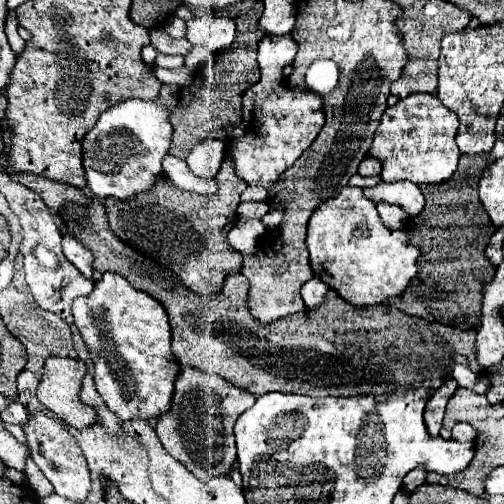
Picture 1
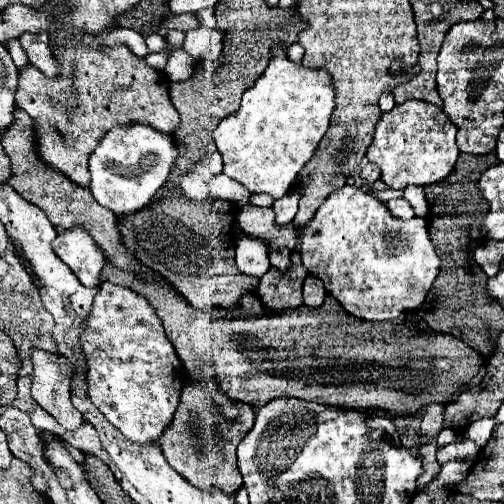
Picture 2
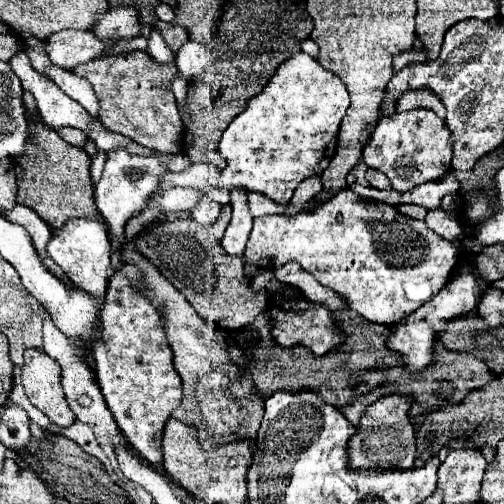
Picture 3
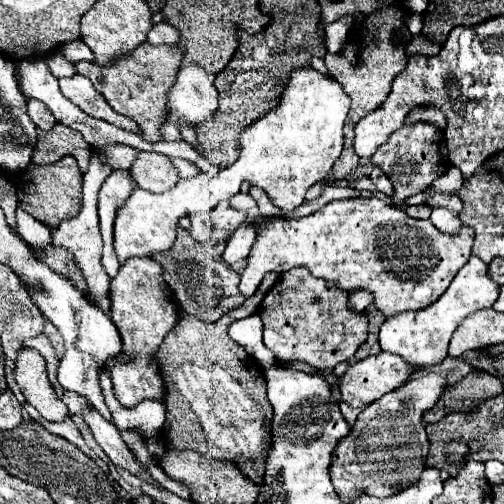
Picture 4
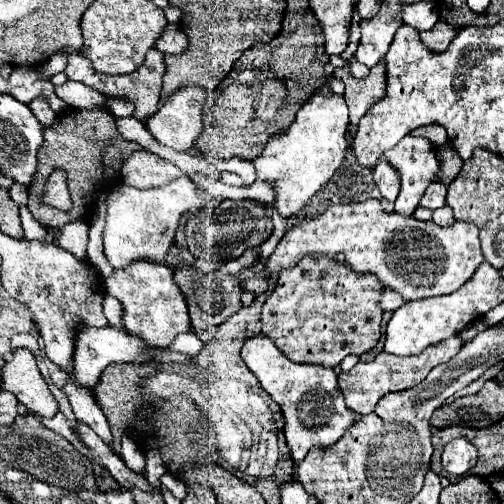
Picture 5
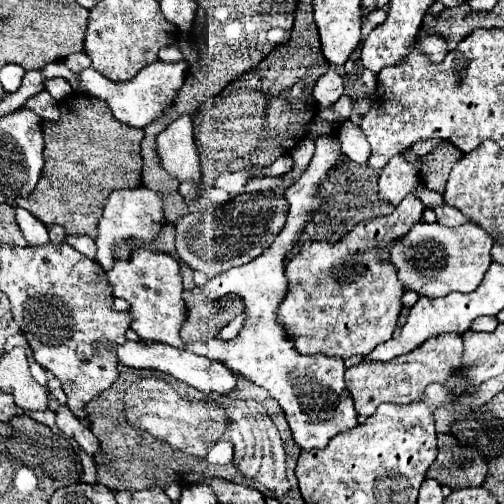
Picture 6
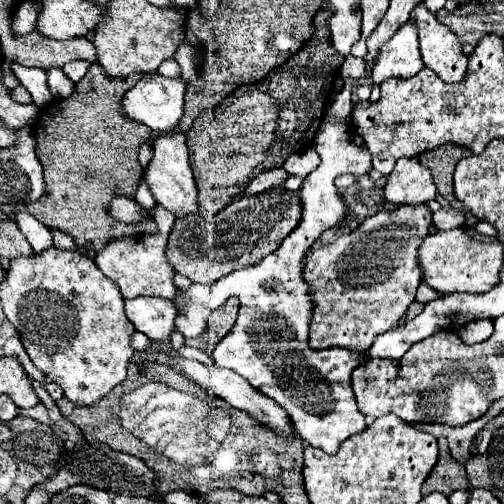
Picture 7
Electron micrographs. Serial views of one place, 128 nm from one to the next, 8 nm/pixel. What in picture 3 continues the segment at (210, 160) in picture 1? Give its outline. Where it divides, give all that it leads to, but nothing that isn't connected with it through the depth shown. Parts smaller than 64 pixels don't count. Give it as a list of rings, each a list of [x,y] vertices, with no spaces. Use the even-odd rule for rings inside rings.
[[[204,196],[198,204],[196,204],[196,210],[192,210],[192,218],[194,220],[198,220],[200,224],[214,224],[216,222],[216,218],[218,218],[218,214],[220,214],[220,204],[218,202],[214,202],[214,200],[210,200],[208,196]]]

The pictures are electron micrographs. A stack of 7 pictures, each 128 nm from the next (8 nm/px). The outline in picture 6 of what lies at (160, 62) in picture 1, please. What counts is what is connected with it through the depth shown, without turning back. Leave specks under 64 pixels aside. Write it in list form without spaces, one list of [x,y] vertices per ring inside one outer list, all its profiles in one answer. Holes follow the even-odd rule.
[[[172,44],[172,46],[166,46],[166,48],[160,48],[160,60],[162,62],[180,62],[184,58],[182,50],[178,44]]]

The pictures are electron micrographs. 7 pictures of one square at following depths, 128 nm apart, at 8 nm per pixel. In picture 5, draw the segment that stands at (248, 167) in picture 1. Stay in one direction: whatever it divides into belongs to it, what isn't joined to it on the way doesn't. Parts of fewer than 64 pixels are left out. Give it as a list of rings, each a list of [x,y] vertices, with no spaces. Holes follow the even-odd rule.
[[[314,90],[310,98],[296,112],[294,122],[284,130],[268,138],[260,156],[252,160],[258,180],[274,182],[274,208],[282,218],[298,214],[304,204],[332,178],[342,164],[348,148],[346,138],[348,106],[338,94],[322,94]],[[186,176],[150,190],[138,190],[128,184],[118,184],[108,196],[108,216],[104,230],[104,254],[108,256],[108,262],[114,268],[126,268],[132,260],[166,264],[166,254],[174,242],[182,214],[204,206],[206,198],[202,198],[202,188]]]

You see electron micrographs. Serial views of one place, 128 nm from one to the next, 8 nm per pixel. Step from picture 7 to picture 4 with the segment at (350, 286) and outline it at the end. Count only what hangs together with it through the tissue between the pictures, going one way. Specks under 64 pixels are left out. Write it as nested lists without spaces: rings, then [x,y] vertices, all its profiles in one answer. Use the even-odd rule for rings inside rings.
[[[428,122],[404,124],[402,128],[392,132],[390,138],[370,156],[370,162],[378,166],[394,184],[394,204],[402,204],[406,198],[426,190],[438,176],[442,176],[450,168],[444,134],[440,128]],[[306,268],[288,270],[258,308],[264,320],[264,344],[282,362],[302,360],[318,370],[332,370],[338,362],[354,356],[368,332],[368,318],[352,312],[346,300],[348,292],[332,288],[332,284],[312,276]]]

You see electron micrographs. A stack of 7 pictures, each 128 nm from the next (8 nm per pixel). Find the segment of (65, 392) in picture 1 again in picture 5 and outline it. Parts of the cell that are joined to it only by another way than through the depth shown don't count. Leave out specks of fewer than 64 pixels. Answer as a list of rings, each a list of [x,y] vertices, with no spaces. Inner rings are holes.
[[[18,348],[6,358],[2,368],[2,388],[12,392],[18,402],[36,416],[52,418],[58,412],[58,402],[38,370],[36,356],[28,348]]]

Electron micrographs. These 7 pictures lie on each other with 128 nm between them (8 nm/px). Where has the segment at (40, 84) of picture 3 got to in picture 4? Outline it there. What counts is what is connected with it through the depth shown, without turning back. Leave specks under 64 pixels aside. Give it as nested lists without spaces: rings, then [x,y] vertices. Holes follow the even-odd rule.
[[[112,144],[104,152],[108,156],[110,166],[116,170],[116,168],[128,168],[128,166],[132,166],[132,162],[134,162],[134,158],[138,158],[140,150],[136,150],[132,146],[126,146],[126,144]],[[170,158],[170,162],[172,162],[172,166],[174,166],[174,170],[178,172],[178,176],[180,176],[180,178],[192,178],[192,176],[196,176],[196,174],[198,174],[196,164],[192,164],[190,160]]]

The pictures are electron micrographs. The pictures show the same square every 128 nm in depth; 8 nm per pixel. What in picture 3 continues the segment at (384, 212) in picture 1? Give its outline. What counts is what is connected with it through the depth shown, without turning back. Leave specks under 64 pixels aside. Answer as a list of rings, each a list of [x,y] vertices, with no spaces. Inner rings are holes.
[[[398,204],[396,208],[398,208],[398,212],[410,216],[410,218],[416,218],[416,220],[424,220],[424,216],[426,216],[426,208],[416,206],[416,204]]]

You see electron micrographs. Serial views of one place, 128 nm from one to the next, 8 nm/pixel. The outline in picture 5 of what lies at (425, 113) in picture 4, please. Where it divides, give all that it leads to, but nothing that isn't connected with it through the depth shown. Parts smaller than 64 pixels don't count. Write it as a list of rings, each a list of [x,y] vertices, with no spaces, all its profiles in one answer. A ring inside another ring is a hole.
[[[426,124],[426,126],[420,126],[412,132],[414,136],[424,136],[428,140],[432,140],[436,146],[442,146],[446,142],[446,128],[440,126],[440,124]]]

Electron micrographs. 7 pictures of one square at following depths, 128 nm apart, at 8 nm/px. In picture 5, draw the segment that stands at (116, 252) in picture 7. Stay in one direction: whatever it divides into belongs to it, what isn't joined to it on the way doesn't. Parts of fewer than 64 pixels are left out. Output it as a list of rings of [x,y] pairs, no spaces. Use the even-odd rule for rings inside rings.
[[[138,260],[128,264],[128,268],[114,270],[114,274],[104,280],[104,284],[106,292],[122,302],[122,322],[126,332],[138,336],[146,346],[166,348],[178,334],[190,330],[186,300],[180,288],[174,284],[170,266]]]

